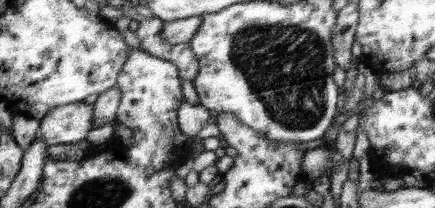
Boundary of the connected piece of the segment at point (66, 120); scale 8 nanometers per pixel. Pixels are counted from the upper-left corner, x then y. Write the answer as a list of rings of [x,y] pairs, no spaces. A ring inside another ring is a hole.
[[[86,103],[54,108],[39,122],[39,135],[48,146],[79,143],[91,129],[92,105]]]

